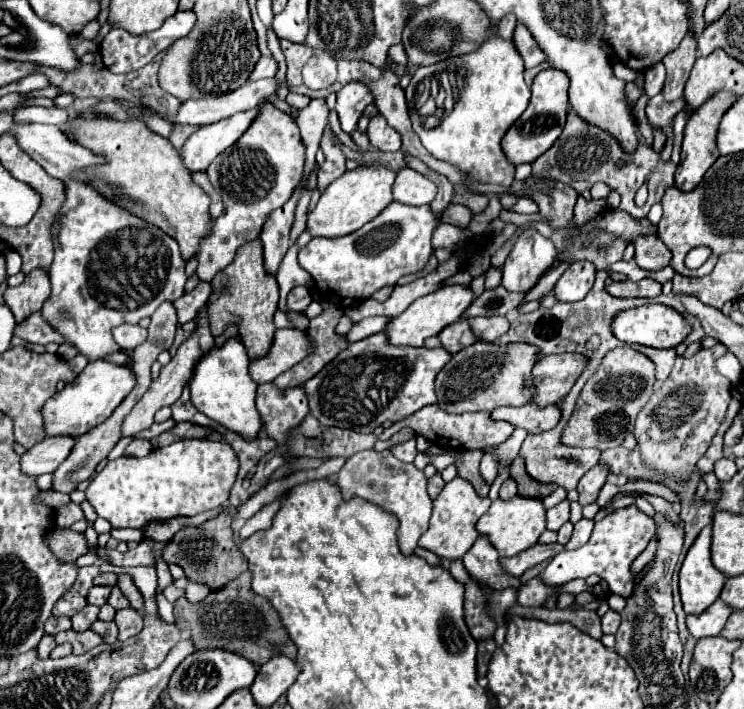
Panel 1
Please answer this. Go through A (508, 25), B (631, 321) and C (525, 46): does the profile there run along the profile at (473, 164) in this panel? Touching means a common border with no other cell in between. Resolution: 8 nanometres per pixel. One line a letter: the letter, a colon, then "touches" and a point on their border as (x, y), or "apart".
A: touches (501, 37)
B: apart
C: touches (518, 53)

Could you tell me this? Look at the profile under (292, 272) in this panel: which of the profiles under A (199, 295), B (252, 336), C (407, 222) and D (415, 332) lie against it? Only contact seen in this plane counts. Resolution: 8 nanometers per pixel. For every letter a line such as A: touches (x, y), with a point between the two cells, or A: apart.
A: apart
B: touches (278, 291)
C: touches (301, 266)
D: apart

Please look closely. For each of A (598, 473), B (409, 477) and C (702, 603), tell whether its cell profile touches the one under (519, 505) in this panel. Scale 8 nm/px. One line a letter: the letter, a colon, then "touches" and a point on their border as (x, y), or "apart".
A: apart
B: apart
C: apart

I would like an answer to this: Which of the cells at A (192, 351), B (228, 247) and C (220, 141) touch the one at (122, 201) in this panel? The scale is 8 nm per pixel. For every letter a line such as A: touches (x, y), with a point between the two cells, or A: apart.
A: apart
B: touches (204, 238)
C: touches (183, 162)

